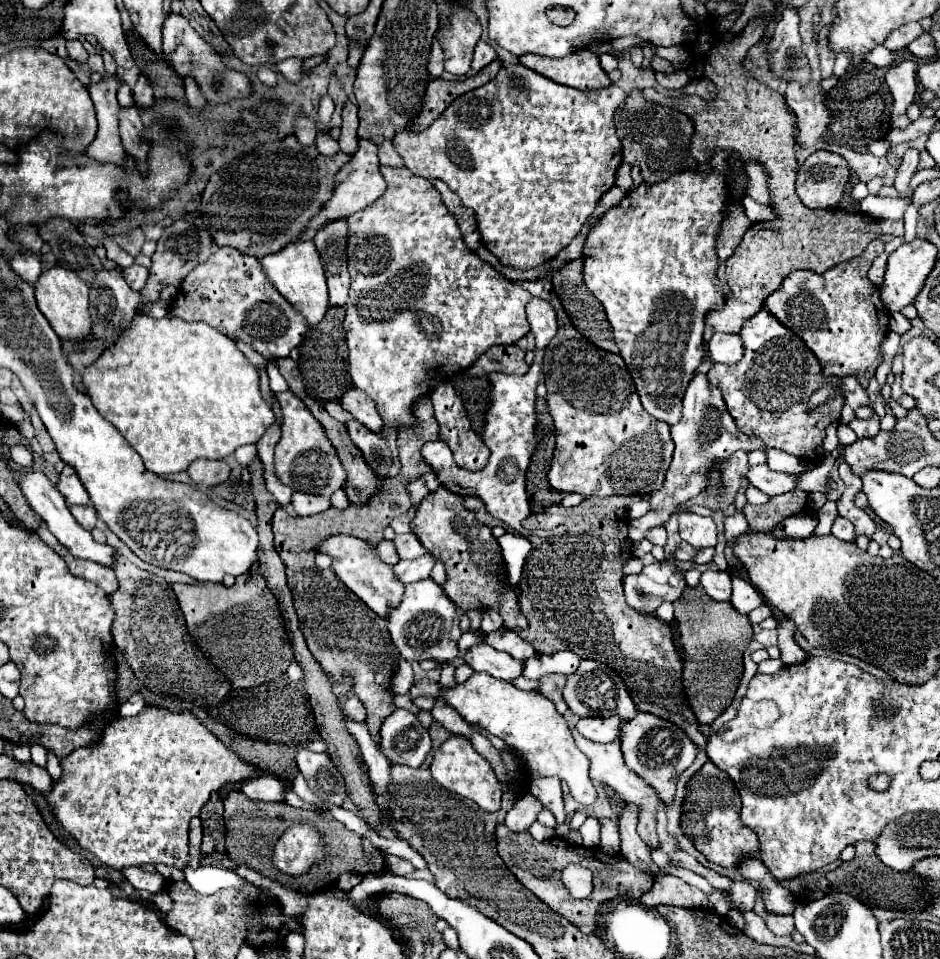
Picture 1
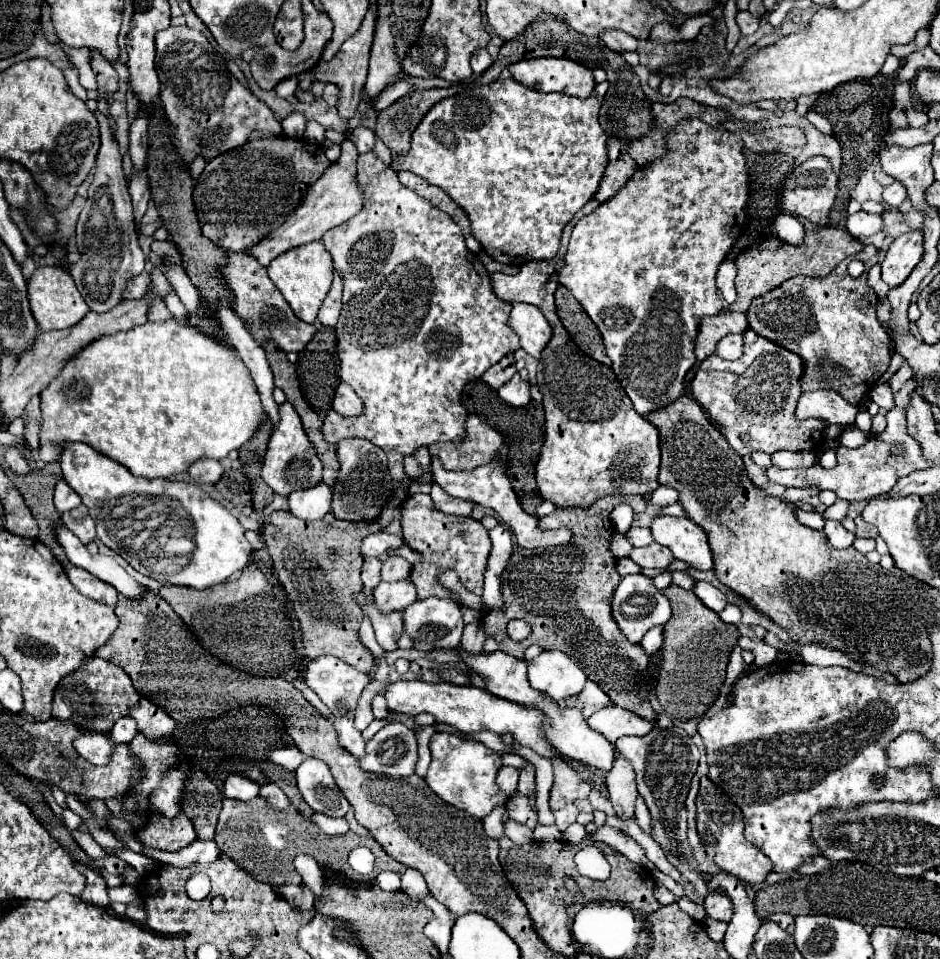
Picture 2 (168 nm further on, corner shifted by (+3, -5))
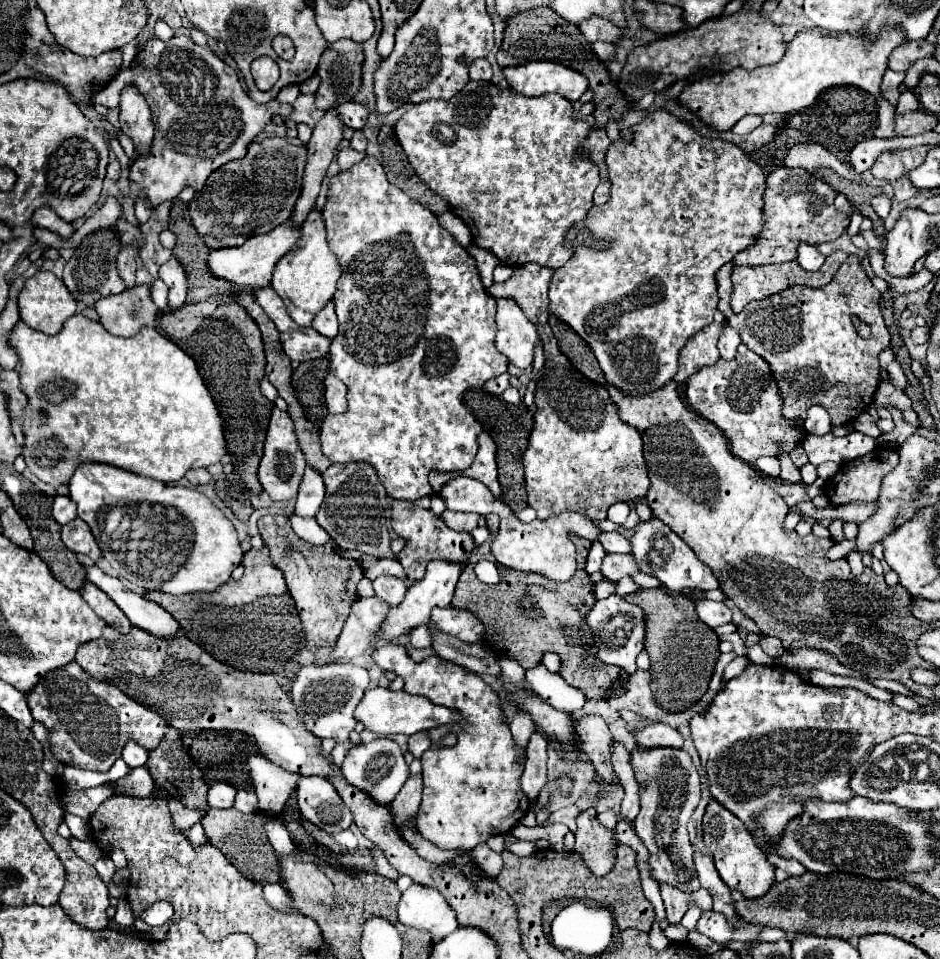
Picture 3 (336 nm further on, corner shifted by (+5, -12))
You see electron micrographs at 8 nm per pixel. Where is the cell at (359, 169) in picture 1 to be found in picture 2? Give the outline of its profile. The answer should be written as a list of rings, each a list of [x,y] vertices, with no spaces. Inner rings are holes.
[[[345,139],[341,143],[341,157],[337,163],[333,163],[325,175],[321,175],[321,179],[317,179],[317,183],[313,183],[309,187],[309,193],[305,195],[303,203],[297,207],[297,211],[293,211],[293,215],[289,215],[289,219],[271,235],[267,235],[263,241],[259,241],[257,245],[253,245],[247,253],[253,255],[263,267],[267,267],[271,263],[271,259],[275,259],[277,255],[305,245],[309,241],[319,241],[329,229],[341,225],[343,221],[349,221],[353,215],[357,215],[357,211],[361,211],[363,207],[363,195],[361,195],[361,185],[357,183],[357,157],[359,151],[357,147],[351,143],[351,139]]]

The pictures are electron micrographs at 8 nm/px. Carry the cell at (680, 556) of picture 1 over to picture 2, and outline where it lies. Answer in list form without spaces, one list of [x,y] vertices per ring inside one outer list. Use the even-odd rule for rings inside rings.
[[[651,543],[645,549],[633,549],[629,557],[639,567],[659,567],[659,569],[667,569],[667,565],[673,561],[673,555],[669,555],[669,549],[661,547],[659,543]]]

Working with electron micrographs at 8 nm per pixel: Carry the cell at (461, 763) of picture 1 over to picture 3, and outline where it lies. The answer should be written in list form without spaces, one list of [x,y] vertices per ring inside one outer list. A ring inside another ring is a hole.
[[[383,644],[373,652],[373,660],[383,668],[391,670],[397,676],[403,678],[405,686],[403,690],[407,694],[417,694],[429,698],[433,704],[453,708],[461,714],[461,720],[451,724],[451,726],[439,726],[429,730],[429,738],[433,740],[431,748],[423,752],[421,764],[423,764],[423,800],[417,812],[417,828],[423,838],[433,842],[435,846],[443,850],[473,850],[477,844],[483,844],[487,838],[497,836],[497,834],[507,834],[515,824],[529,812],[531,802],[521,790],[519,778],[523,774],[523,762],[521,758],[525,752],[517,750],[517,744],[513,742],[511,730],[507,726],[507,718],[501,710],[501,702],[497,692],[493,692],[491,686],[483,682],[481,676],[465,672],[459,666],[453,666],[451,662],[441,660],[439,656],[430,656],[422,662],[413,662],[411,656],[407,654],[405,646],[401,644]],[[455,732],[459,736],[457,746],[442,747],[438,744],[439,738],[445,734]]]

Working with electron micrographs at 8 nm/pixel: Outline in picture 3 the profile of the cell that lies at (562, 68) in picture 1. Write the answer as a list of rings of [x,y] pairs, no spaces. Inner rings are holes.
[[[527,62],[503,70],[511,88],[525,96],[541,96],[547,92],[561,94],[569,102],[579,100],[587,90],[587,78],[563,64],[555,62]]]

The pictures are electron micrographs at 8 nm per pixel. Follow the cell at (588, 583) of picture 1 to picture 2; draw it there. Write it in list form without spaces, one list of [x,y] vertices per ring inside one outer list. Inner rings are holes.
[[[611,495],[611,497],[603,497],[597,503],[593,503],[593,507],[581,509],[581,507],[571,507],[571,509],[561,509],[561,515],[577,515],[577,527],[571,529],[573,533],[573,543],[569,543],[575,549],[575,557],[567,559],[567,567],[535,567],[535,559],[529,551],[525,551],[523,547],[515,547],[513,555],[511,555],[511,563],[503,573],[503,595],[505,595],[505,607],[501,611],[491,611],[489,615],[485,615],[485,633],[487,633],[487,641],[485,641],[485,651],[503,651],[507,655],[517,655],[517,659],[523,659],[523,653],[529,645],[539,645],[541,649],[559,649],[563,653],[567,653],[585,673],[591,681],[595,681],[611,699],[615,705],[627,709],[627,711],[635,711],[637,715],[641,715],[643,719],[649,719],[651,723],[657,721],[655,711],[649,703],[649,693],[655,691],[657,685],[657,677],[651,673],[651,655],[645,653],[645,649],[639,643],[629,643],[629,639],[625,639],[625,635],[621,635],[621,629],[617,627],[617,621],[613,619],[613,609],[609,607],[613,591],[619,583],[619,573],[615,569],[615,555],[611,553],[611,537],[613,537],[613,525],[611,525],[611,517],[609,513],[613,511],[615,505],[619,503],[627,503],[631,507],[637,509],[645,509],[645,499],[637,497],[637,495]],[[509,619],[523,619],[525,623],[531,625],[531,635],[529,639],[515,643],[507,637],[507,621]]]

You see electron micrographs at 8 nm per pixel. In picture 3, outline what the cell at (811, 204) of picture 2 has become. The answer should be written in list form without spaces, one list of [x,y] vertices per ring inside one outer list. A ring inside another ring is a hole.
[[[777,168],[767,176],[767,190],[765,190],[765,218],[767,224],[763,228],[763,236],[759,244],[749,250],[739,252],[733,258],[733,264],[743,266],[759,266],[759,264],[781,264],[789,260],[797,260],[797,246],[799,244],[823,244],[837,240],[845,228],[849,226],[849,216],[843,216],[833,206],[835,190],[815,178],[811,172],[803,168]]]

